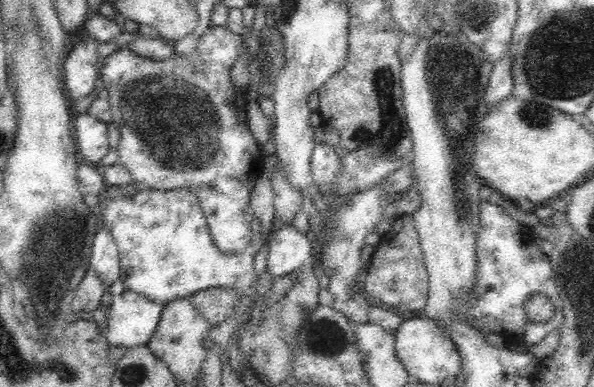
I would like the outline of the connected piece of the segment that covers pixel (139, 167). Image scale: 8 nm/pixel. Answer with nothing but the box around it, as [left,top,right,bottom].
[100,25,264,253]

